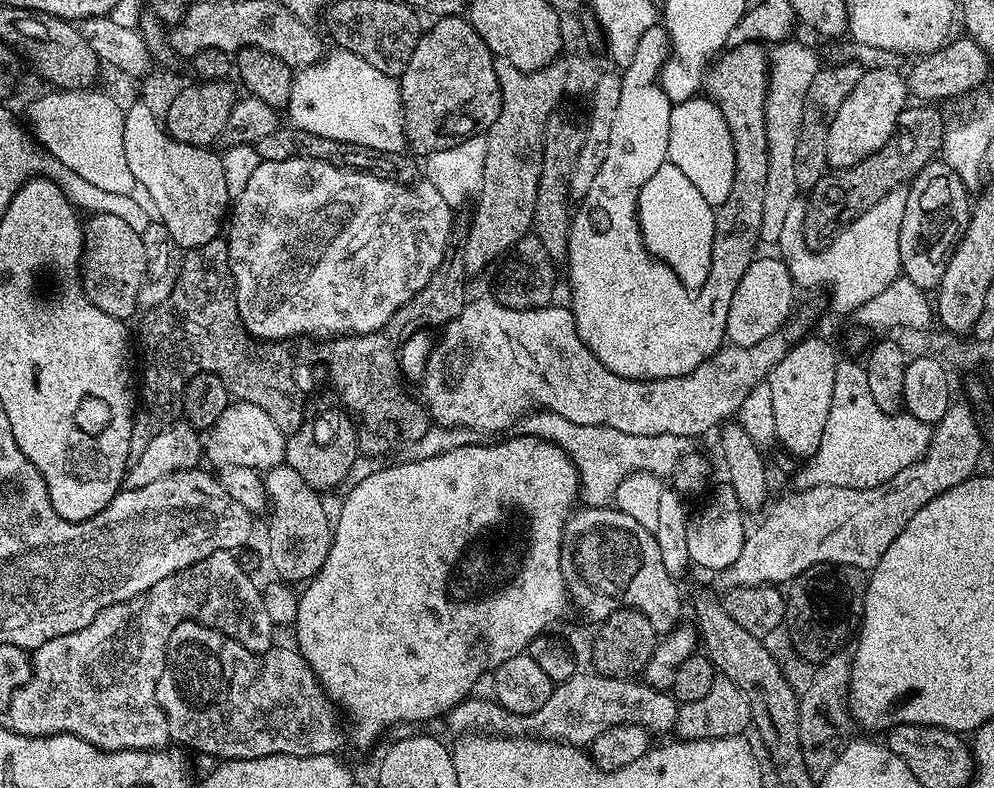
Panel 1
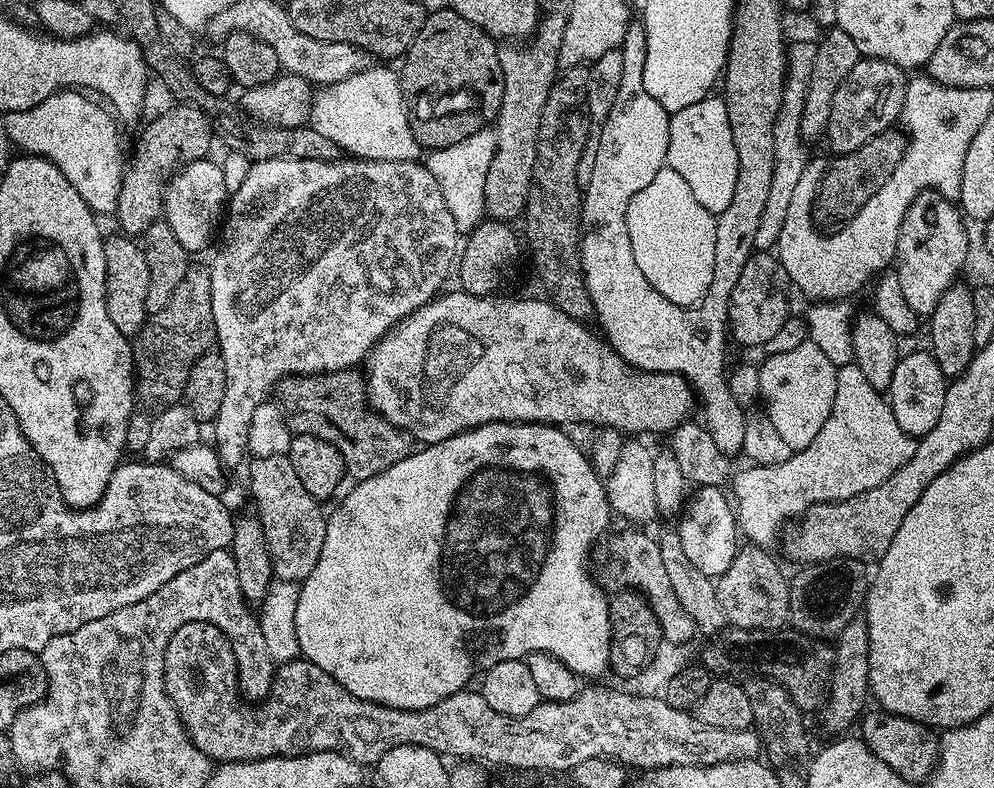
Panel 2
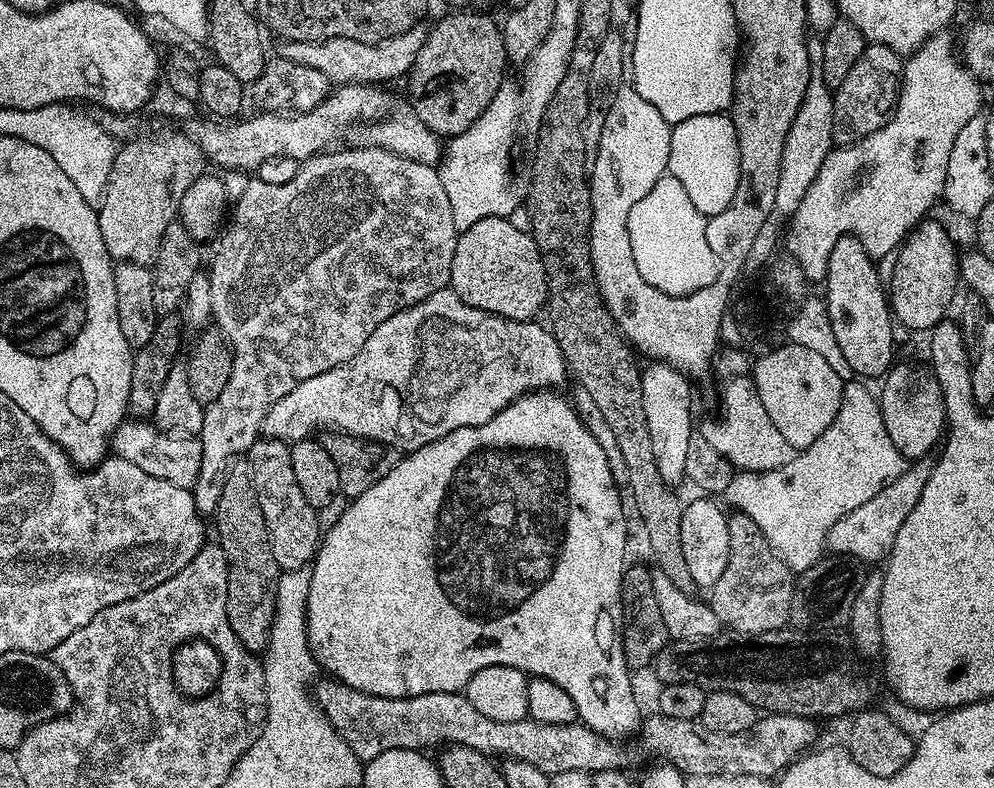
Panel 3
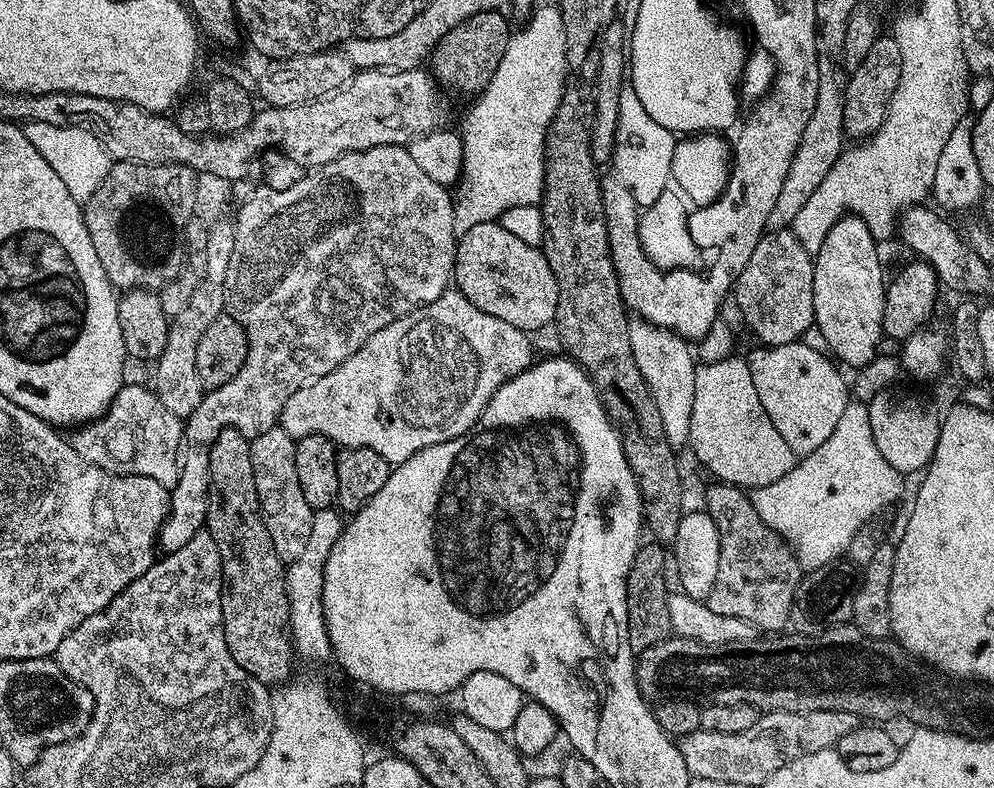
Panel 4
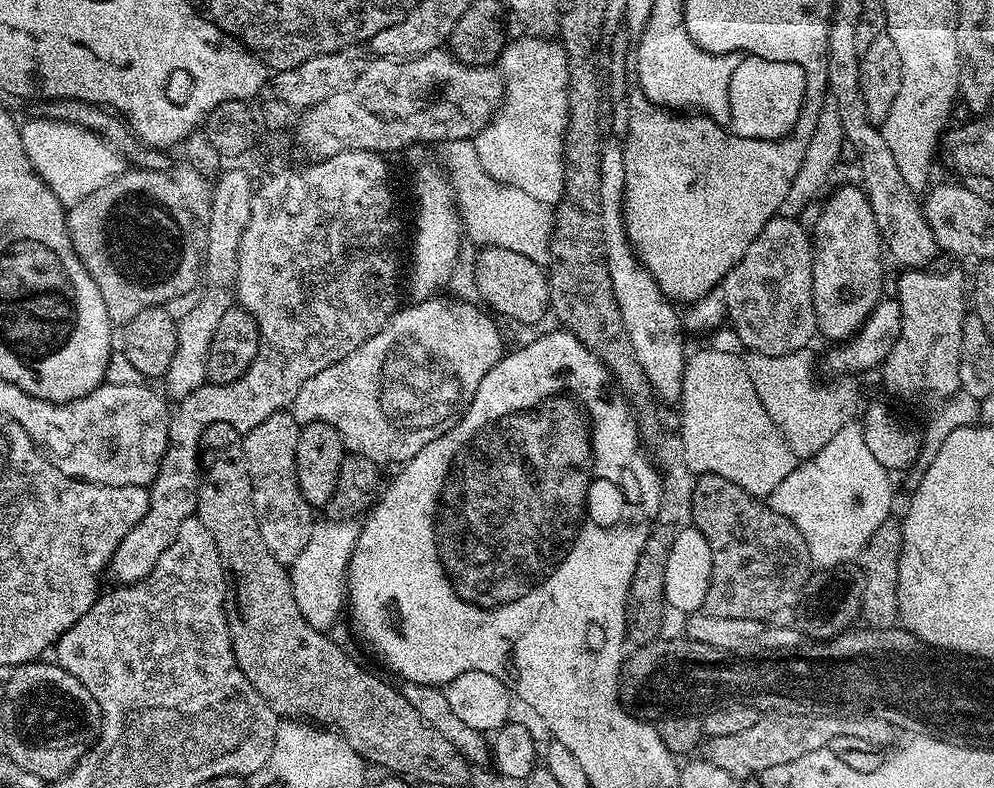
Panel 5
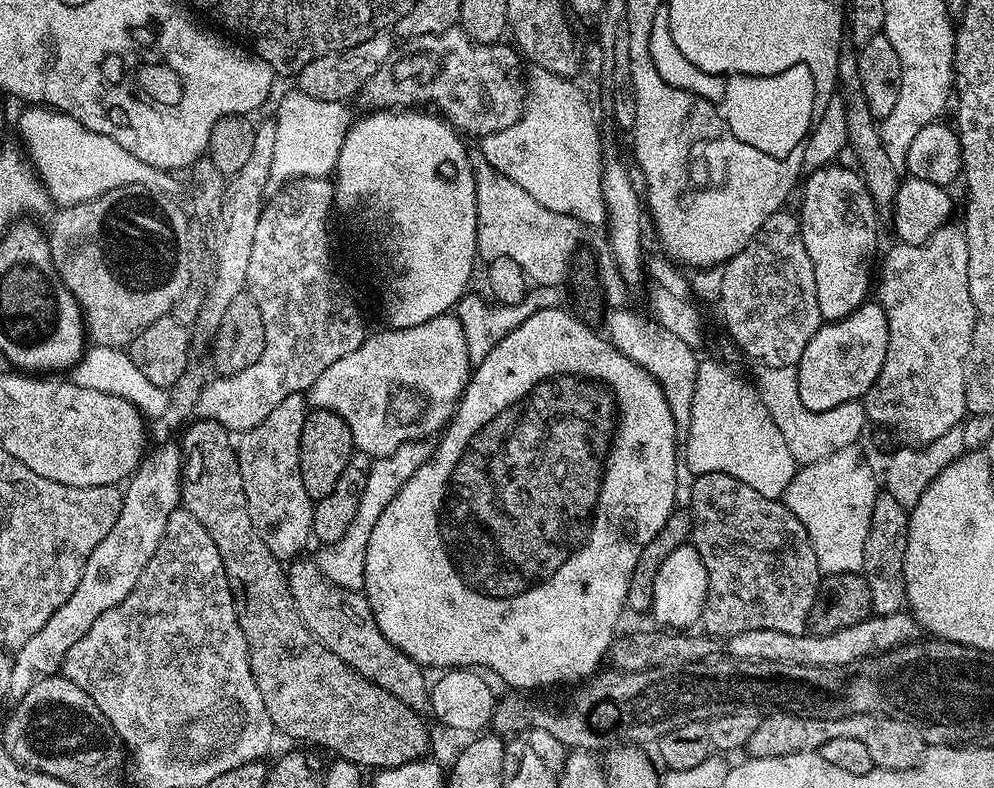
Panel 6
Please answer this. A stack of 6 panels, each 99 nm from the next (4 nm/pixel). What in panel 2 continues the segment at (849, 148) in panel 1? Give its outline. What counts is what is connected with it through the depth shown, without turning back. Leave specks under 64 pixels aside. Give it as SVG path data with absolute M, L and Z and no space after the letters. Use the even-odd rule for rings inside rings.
M876 57L862 58L846 74L842 86L834 94L834 106L830 106L830 122L826 133L827 143L832 143L833 153L843 154L858 150L871 136L885 131L886 126L897 123L904 110L904 91L908 89L909 77L905 69L894 62Z

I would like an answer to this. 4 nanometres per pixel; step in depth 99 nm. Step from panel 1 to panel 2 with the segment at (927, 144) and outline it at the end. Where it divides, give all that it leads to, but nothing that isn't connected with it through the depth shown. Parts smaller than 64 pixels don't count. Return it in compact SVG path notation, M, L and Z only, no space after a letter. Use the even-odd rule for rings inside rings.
M885 130L866 141L858 150L845 152L835 157L833 164L827 165L822 179L820 179L820 188L816 192L813 204L813 220L817 225L832 224L831 226L840 226L852 219L866 206L866 202L894 174L898 162L904 156L906 147L906 136L903 131Z

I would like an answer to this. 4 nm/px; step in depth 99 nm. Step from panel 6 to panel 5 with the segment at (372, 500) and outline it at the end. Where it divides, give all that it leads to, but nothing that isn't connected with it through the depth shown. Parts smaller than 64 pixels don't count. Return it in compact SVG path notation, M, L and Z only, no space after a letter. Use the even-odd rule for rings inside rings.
M320 518L313 523L310 538L302 554L294 558L288 577L294 590L294 602L298 602L298 610L302 610L302 618L314 626L314 630L328 632L336 624L340 616L340 607L346 604L348 590L348 567L354 554L354 546L360 537L359 519L329 520Z

